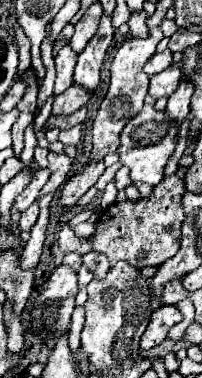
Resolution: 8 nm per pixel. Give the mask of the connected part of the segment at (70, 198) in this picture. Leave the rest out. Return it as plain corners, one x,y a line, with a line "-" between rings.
99,160
99,162
87,162
87,166
81,172
77,172
75,176
71,176
67,180
67,184
63,186
59,204
65,206
65,208
75,206
77,200
97,182
97,178
103,174
103,170
105,170
103,160

